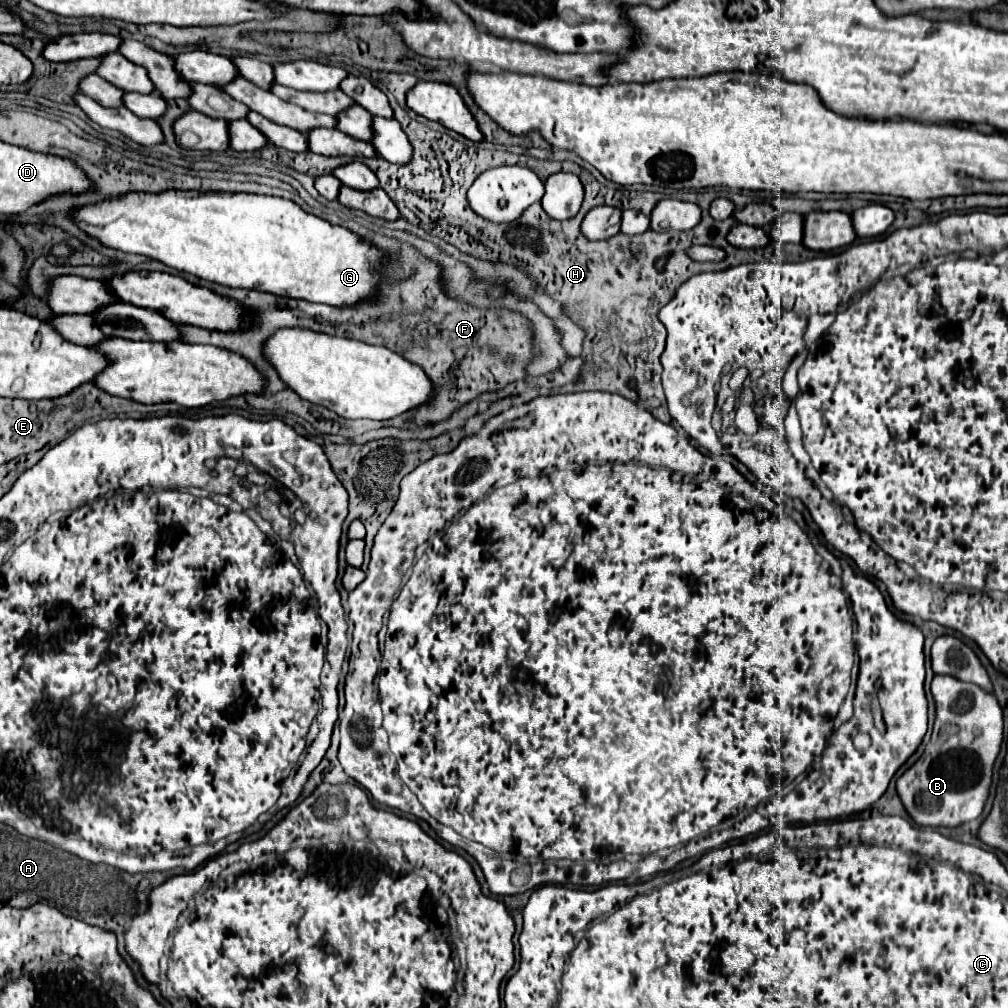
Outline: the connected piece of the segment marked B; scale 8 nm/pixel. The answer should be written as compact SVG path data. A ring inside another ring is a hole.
M935 676L931 682L931 694L937 706L937 718L935 718L931 740L925 748L925 754L897 780L897 792L909 816L919 826L955 828L983 814L991 788L993 764L1003 744L1003 710L993 694L979 690L969 682L961 682L955 676Z

